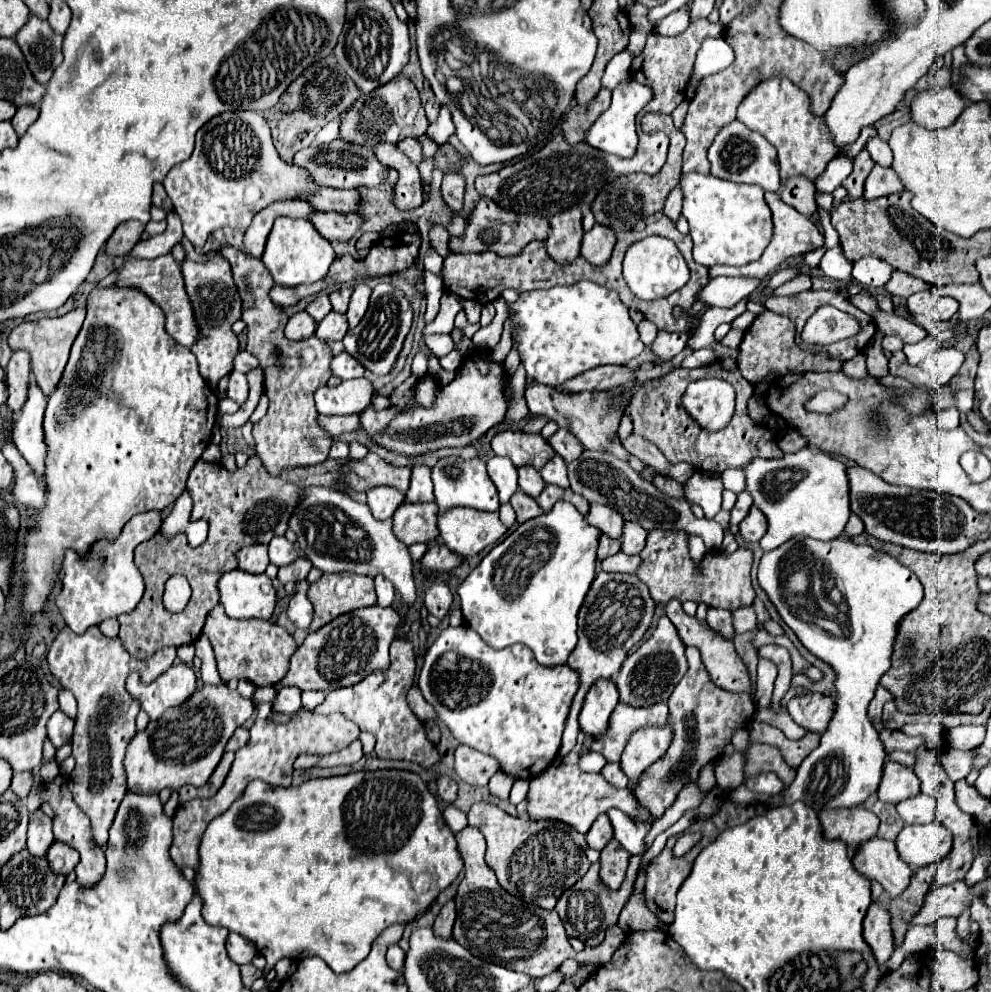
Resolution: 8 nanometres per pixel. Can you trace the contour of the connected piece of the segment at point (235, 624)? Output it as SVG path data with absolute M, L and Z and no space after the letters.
M220 604L210 610L204 624L204 634L208 634L212 642L218 672L224 682L230 678L246 678L254 686L276 686L288 672L290 654L298 648L294 638L282 626L268 620L232 620Z

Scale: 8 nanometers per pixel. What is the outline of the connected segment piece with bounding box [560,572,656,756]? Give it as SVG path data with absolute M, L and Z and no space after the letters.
M600 572L592 582L578 614L578 644L568 658L568 666L580 672L580 688L574 696L566 720L560 756L566 756L576 744L576 736L580 732L578 714L580 714L580 706L584 704L584 694L588 694L588 686L592 686L592 682L600 678L612 678L614 674L618 674L630 648L636 642L640 642L644 632L650 628L654 606L656 604L648 594L648 586L640 582L640 578L636 578L634 574Z

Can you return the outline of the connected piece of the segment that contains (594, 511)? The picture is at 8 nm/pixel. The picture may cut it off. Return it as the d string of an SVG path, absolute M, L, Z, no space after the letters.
M590 504L590 512L588 512L588 522L596 528L600 528L604 534L608 534L610 538L620 538L622 528L624 528L624 518L620 512L608 508L608 506L600 506L600 504Z

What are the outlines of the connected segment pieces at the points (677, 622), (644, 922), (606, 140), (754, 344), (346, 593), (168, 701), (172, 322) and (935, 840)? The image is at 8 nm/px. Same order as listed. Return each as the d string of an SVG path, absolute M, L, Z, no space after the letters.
M670 600L666 604L666 616L672 620L672 624L676 626L682 642L686 646L696 646L702 654L702 662L712 678L712 682L724 690L730 690L730 692L752 692L752 680L750 680L750 674L748 674L748 668L746 664L742 662L742 658L736 654L736 648L732 644L732 640L724 638L718 630L710 628L708 622L698 622L696 616L688 616L684 610L682 610L682 604L678 600Z
M642 866L636 880L634 880L634 888L632 888L632 896L628 898L622 914L620 914L620 920L618 920L618 926L626 932L632 932L632 930L668 930L668 926L660 924L660 920L648 910L646 906L646 900L644 900L644 888L646 888L646 868L648 866Z
M628 78L612 90L612 104L610 108L592 124L592 128L586 134L586 142L602 152L616 154L620 158L630 158L636 152L638 146L638 134L636 134L636 116L638 112L652 100L652 88L646 84L636 82L634 78Z
M764 308L762 314L756 316L752 326L746 330L744 340L740 344L740 356L738 356L738 368L744 374L744 378L752 384L766 378L768 372L788 374L788 372L808 372L808 370L820 370L820 372L838 372L842 368L840 360L832 360L826 356L814 356L810 352L804 352L794 342L794 324L786 316L774 314Z
M324 572L320 580L310 586L308 598L314 604L314 620L310 630L316 632L340 614L376 604L374 580L352 572Z
M178 662L148 686L136 684L134 676L128 678L126 686L128 692L134 692L134 696L140 698L142 710L150 716L150 720L158 720L166 710L182 706L196 692L196 680L194 668Z
M172 254L158 256L154 260L126 260L124 268L120 270L120 278L116 280L116 286L136 286L142 292L146 292L166 314L166 330L168 334L184 344L192 346L202 338L200 328L196 326L196 314L192 310L192 304L188 302L188 294L184 292L184 280L182 280L182 268L172 258Z
M940 824L904 826L896 838L900 858L914 870L942 860L952 850L952 834Z

